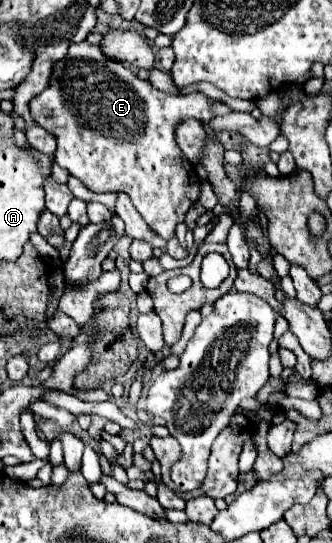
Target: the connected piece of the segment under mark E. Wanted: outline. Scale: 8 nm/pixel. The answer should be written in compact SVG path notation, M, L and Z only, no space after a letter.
M84 40L70 44L68 56L54 64L48 86L30 102L30 114L36 124L56 136L58 150L54 162L58 166L76 176L92 192L126 192L146 224L158 232L158 236L170 240L174 238L176 224L186 218L186 212L200 198L200 178L196 176L190 160L180 150L174 132L178 124L188 118L209 122L212 119L213 101L200 92L188 96L164 94L148 80L138 78L130 68L122 66L122 62L108 58L98 44Z

